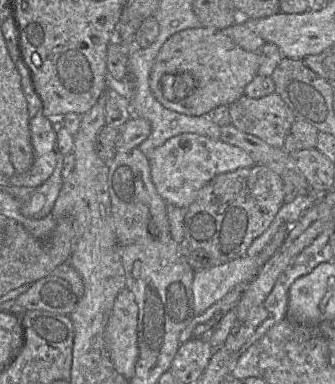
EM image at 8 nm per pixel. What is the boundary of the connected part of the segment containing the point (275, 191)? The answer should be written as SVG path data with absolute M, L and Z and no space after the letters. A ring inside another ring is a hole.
M263 165L238 168L215 176L186 208L184 240L180 245L204 255L210 266L220 266L246 256L250 245L270 226L284 204L283 187L284 180Z

